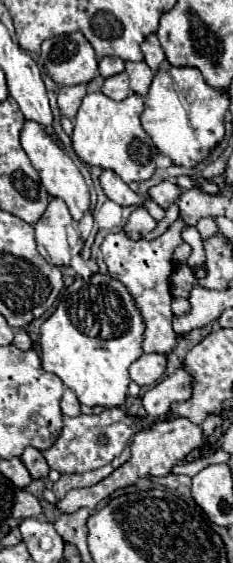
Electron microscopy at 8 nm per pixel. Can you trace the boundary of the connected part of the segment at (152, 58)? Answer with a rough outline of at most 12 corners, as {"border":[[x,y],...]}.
{"border":[[149,35],[143,43],[145,63],[155,73],[165,59],[157,35]]}

